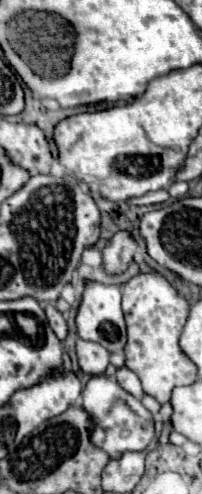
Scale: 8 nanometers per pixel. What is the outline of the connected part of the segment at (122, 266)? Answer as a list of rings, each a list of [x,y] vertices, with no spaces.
[[[118,232],[102,250],[102,266],[106,274],[120,274],[124,272],[130,262],[134,260],[136,242],[130,238],[128,232]]]

